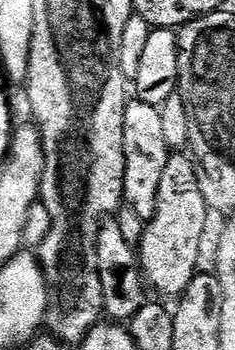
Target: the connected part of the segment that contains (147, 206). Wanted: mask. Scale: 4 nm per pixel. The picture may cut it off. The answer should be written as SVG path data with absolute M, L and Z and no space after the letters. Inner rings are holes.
M138 100L126 103L124 112L125 176L123 196L126 205L137 217L150 220L158 204L158 185L172 151L165 140L165 124L161 124L160 107Z

